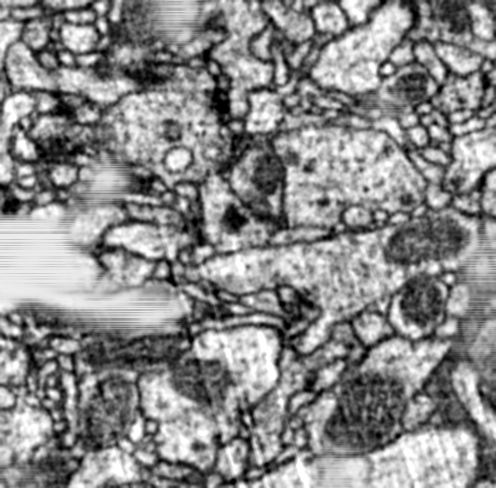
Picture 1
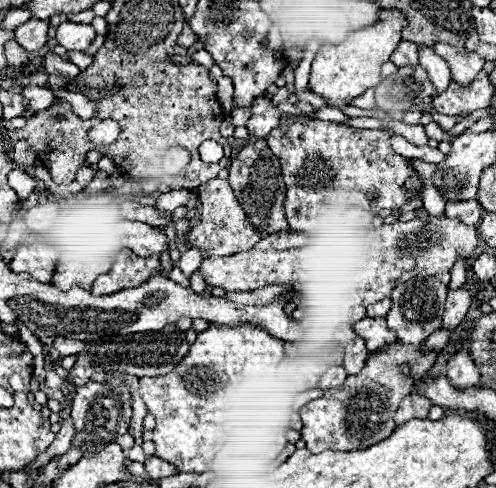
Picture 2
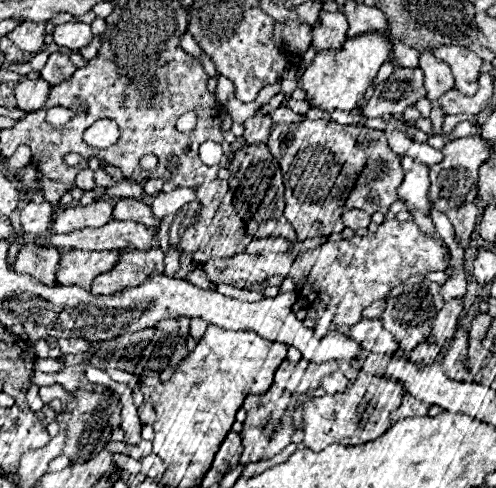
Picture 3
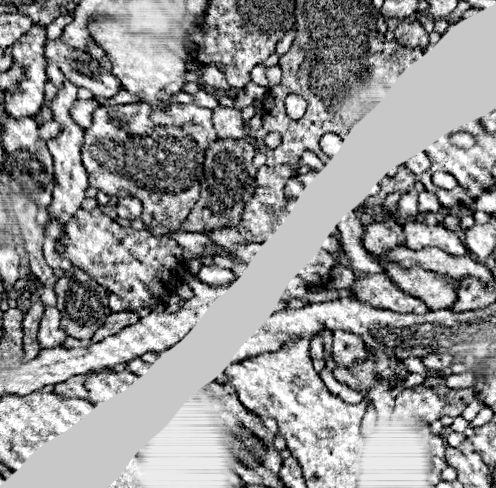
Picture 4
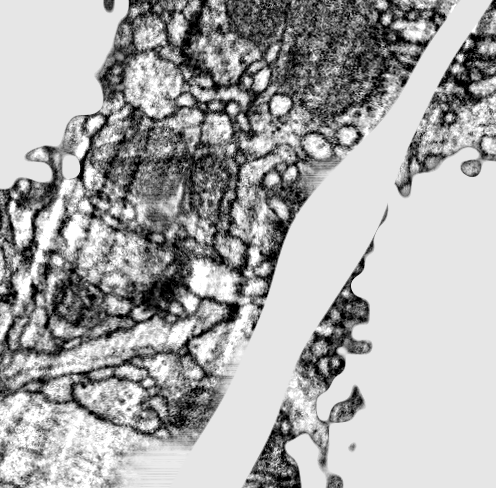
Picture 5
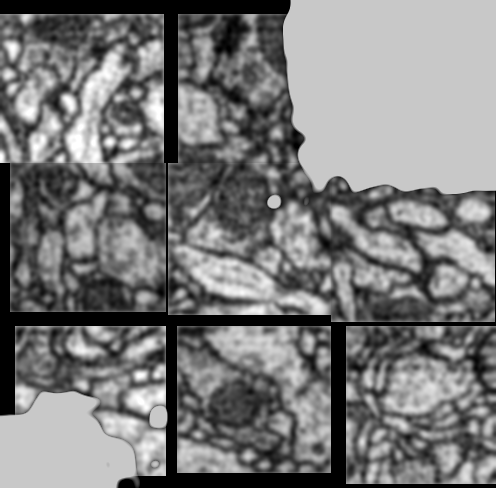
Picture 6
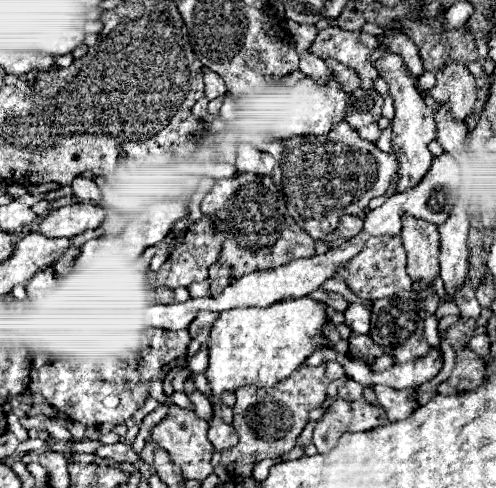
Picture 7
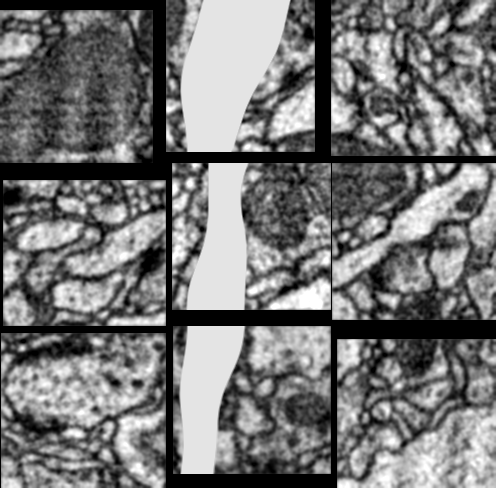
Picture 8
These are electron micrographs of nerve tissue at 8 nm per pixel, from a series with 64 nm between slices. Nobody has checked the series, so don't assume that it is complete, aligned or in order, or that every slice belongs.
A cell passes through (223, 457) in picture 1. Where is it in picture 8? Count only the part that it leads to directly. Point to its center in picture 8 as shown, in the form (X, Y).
(251, 422)

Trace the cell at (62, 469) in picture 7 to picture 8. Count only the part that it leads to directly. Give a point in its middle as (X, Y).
(5, 483)

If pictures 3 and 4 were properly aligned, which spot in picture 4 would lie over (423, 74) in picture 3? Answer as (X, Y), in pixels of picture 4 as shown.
(44, 42)

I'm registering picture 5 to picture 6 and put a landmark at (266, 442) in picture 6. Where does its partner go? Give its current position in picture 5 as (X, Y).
(282, 473)

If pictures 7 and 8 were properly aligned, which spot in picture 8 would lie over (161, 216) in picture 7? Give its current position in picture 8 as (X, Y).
(144, 230)

